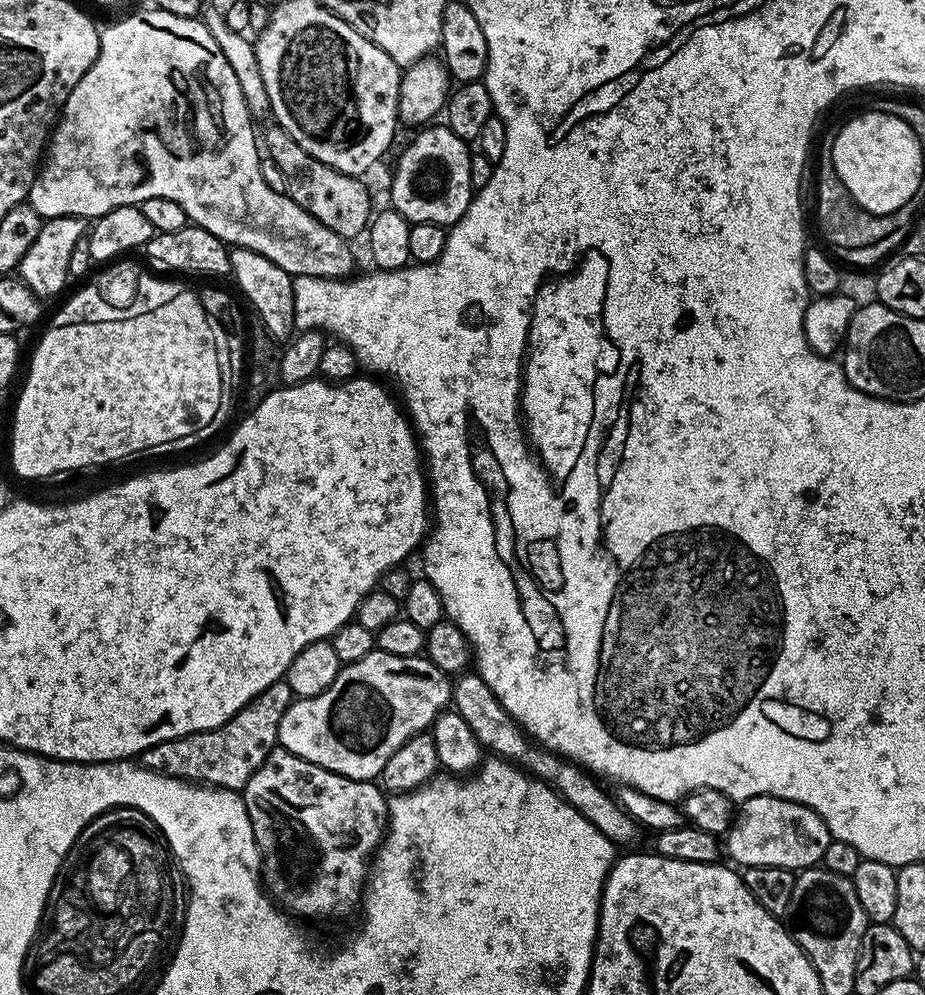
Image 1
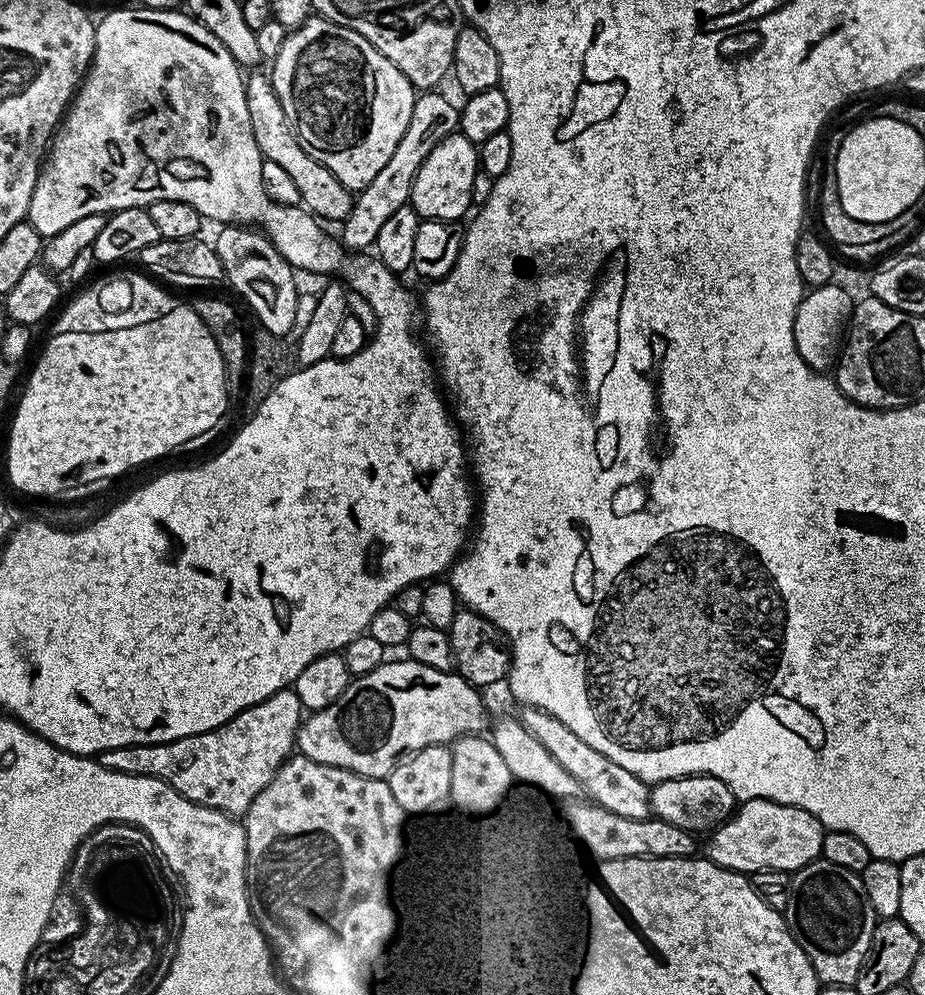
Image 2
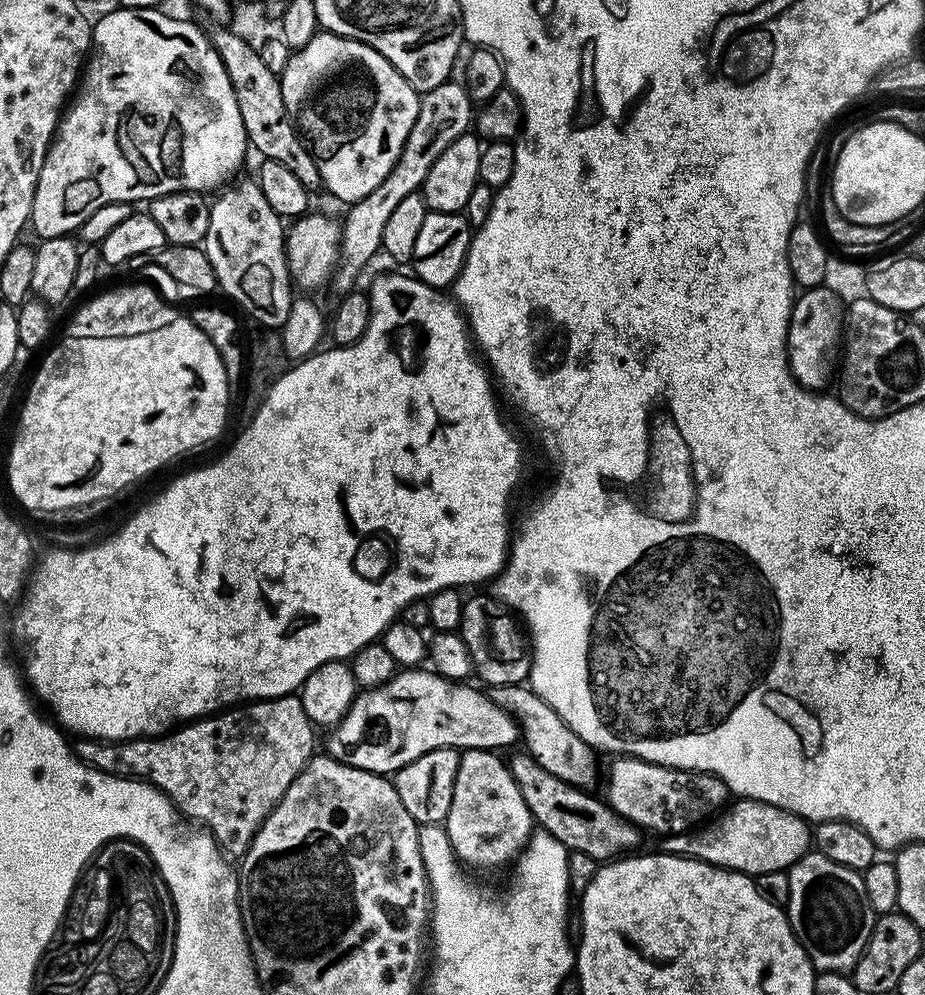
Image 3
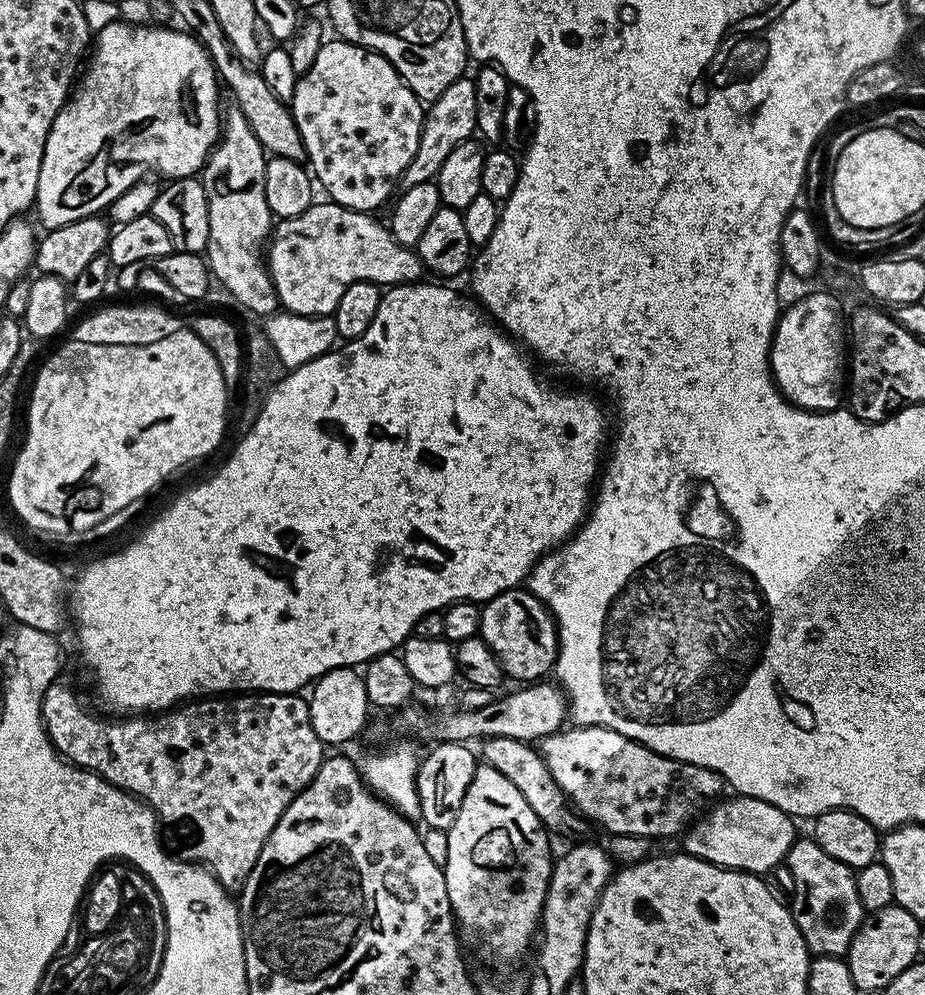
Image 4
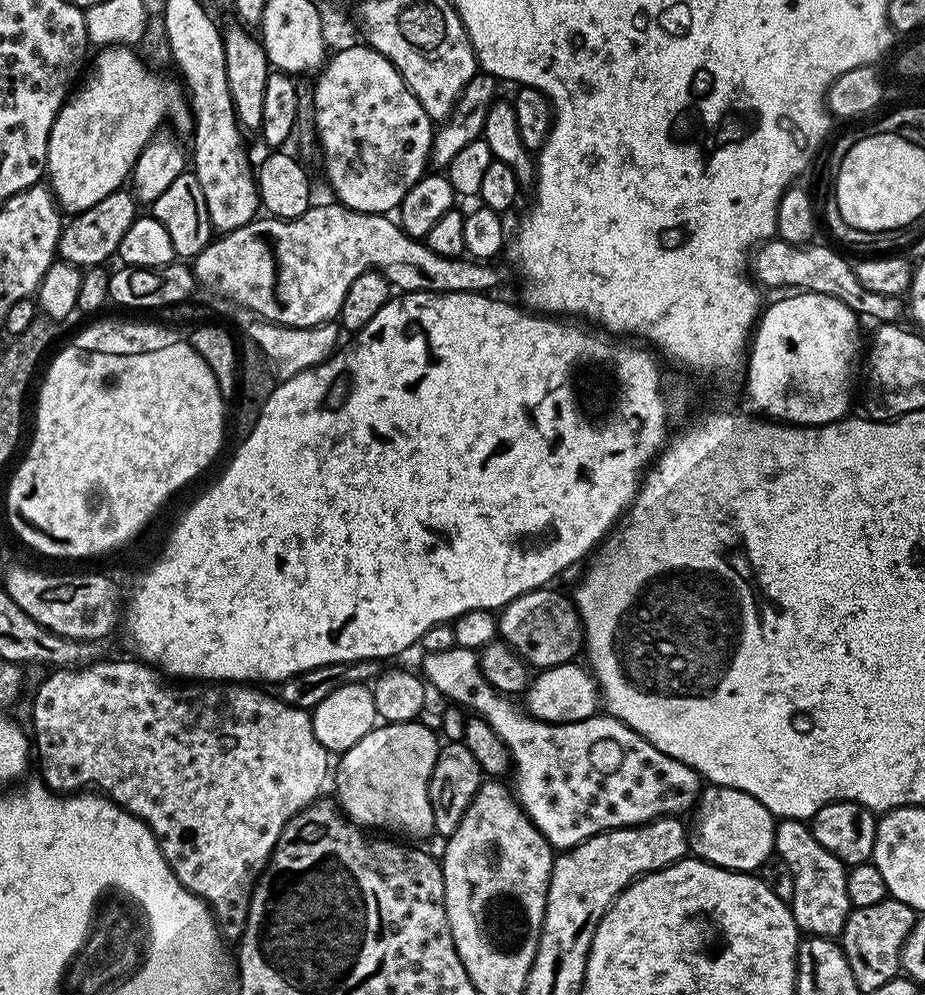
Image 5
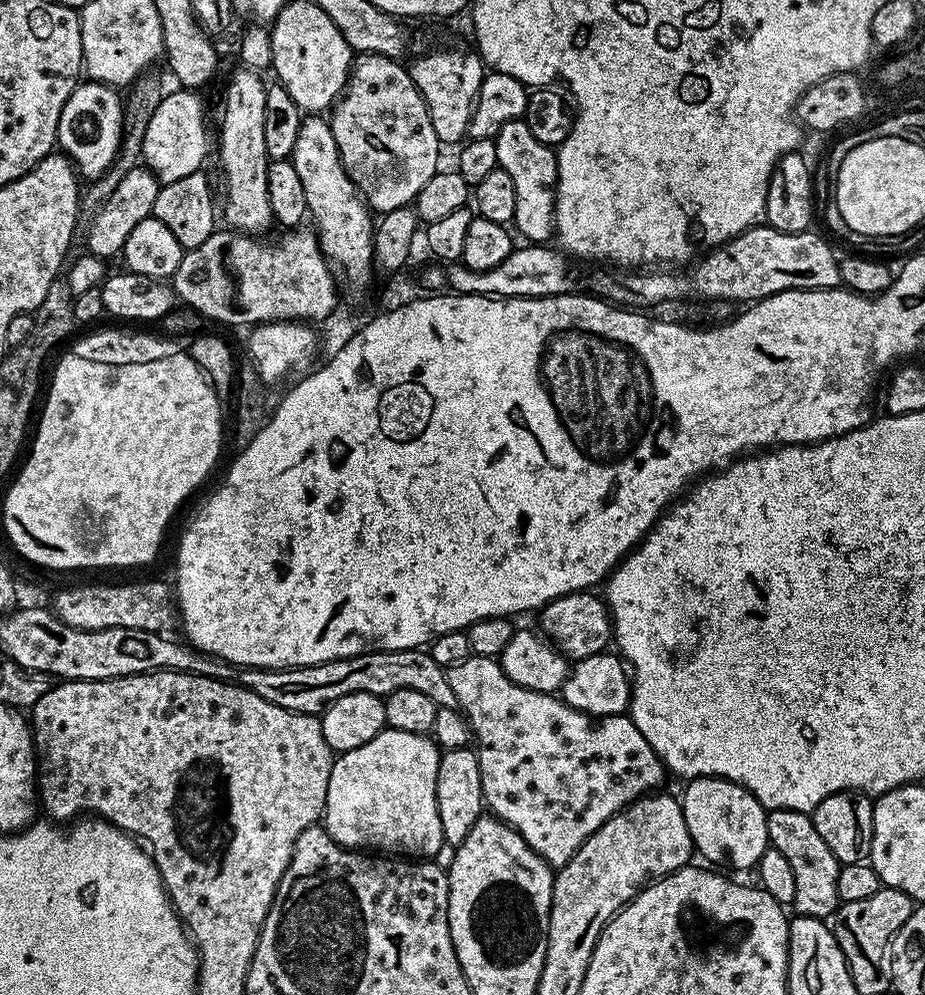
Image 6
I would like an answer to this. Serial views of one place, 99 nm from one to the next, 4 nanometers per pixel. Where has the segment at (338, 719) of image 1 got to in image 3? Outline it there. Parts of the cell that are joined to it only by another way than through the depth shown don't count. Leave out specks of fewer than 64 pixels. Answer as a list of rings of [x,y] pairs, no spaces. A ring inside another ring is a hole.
[[[400,670],[390,682],[377,688],[361,691],[350,706],[350,710],[331,729],[332,737],[328,740],[327,755],[344,764],[354,766],[358,770],[394,774],[402,766],[414,762],[414,758],[422,758],[435,748],[486,748],[504,750],[521,739],[520,725],[516,719],[502,706],[498,706],[476,688],[467,688],[464,682],[453,682],[437,676],[435,671]]]

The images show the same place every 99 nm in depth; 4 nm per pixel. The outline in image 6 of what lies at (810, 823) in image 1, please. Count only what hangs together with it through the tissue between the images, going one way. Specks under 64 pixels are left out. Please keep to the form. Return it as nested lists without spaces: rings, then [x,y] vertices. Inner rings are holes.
[[[698,776],[687,781],[682,795],[686,826],[690,830],[692,847],[708,860],[729,860],[736,868],[755,869],[757,862],[768,847],[768,831],[766,822],[768,812],[741,784],[732,780],[724,780],[721,776]]]

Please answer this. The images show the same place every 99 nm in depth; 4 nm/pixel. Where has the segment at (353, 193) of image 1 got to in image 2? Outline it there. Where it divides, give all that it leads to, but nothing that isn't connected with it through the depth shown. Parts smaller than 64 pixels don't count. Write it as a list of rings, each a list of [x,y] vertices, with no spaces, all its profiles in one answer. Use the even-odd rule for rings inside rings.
[[[260,70],[253,71],[245,79],[244,89],[248,95],[246,98],[246,110],[250,110],[250,130],[254,130],[254,142],[258,146],[261,156],[270,162],[278,162],[278,166],[282,166],[284,173],[294,182],[294,187],[298,189],[300,204],[311,212],[313,216],[324,222],[329,222],[328,220],[343,222],[352,209],[354,194],[346,186],[342,186],[342,182],[338,182],[338,178],[334,178],[334,174],[329,168],[322,166],[322,162],[310,158],[310,154],[304,152],[304,147],[296,139],[295,130],[288,125],[288,119],[282,110],[282,102],[278,102],[278,94],[274,94],[274,86],[271,79],[265,73],[263,76]]]

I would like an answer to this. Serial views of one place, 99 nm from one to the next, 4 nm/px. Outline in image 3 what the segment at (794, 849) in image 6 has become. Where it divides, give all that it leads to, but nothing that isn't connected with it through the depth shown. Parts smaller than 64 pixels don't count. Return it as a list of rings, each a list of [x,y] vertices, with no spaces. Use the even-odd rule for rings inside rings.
[[[809,850],[797,864],[787,869],[787,873],[790,882],[790,898],[786,905],[788,921],[798,942],[806,950],[813,969],[817,973],[851,973],[864,952],[877,917],[875,910],[870,906],[870,898],[866,898],[863,875],[852,868],[838,866],[838,862],[830,862],[830,858],[815,850]]]

